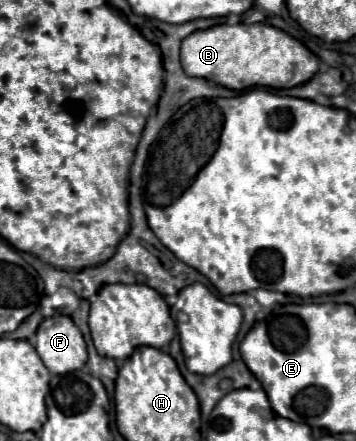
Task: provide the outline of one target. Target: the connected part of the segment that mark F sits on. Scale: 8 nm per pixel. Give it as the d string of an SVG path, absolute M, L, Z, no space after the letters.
M57 314L45 318L35 332L35 348L53 374L81 370L87 362L87 344L73 318Z

